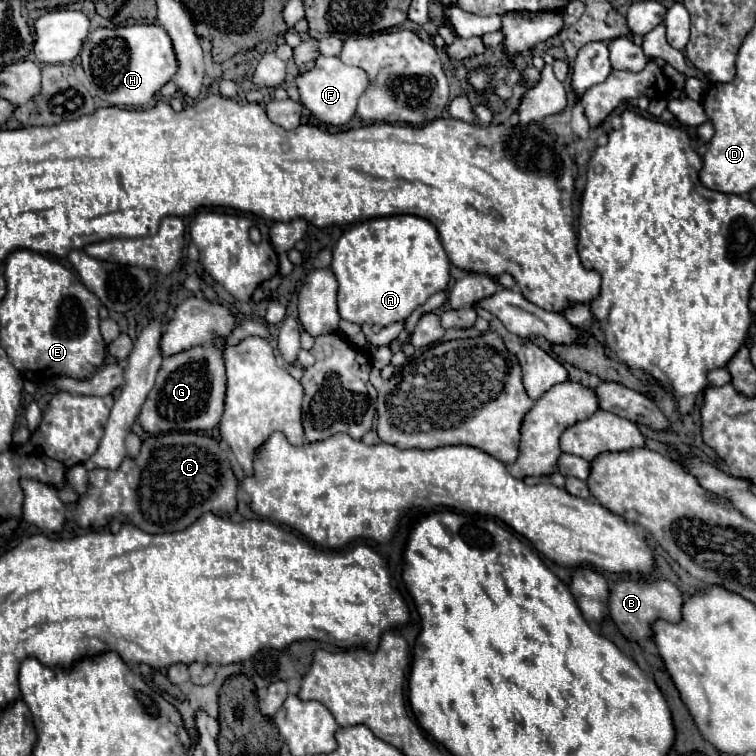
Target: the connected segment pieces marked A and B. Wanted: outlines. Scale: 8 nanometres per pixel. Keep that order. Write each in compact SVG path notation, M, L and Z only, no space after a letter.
M417 215L373 217L353 225L333 249L331 271L339 281L339 315L351 323L391 325L403 321L449 283L449 259L433 223Z
M619 579L611 591L609 591L609 599L607 599L607 607L609 613L613 617L613 621L617 623L619 631L631 639L631 641L643 641L651 637L651 623L659 617L675 623L681 619L681 603L683 603L683 595L681 591L665 579L653 579L653 581L639 581L639 579Z

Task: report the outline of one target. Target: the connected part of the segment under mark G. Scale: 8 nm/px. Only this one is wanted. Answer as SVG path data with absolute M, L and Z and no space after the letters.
M199 345L165 357L155 387L145 399L139 423L147 433L163 431L211 431L219 425L225 399L225 367L215 345Z

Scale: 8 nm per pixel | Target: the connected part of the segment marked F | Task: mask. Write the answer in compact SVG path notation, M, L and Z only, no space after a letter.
M319 55L315 59L315 67L295 75L295 83L299 87L301 103L323 123L343 127L355 115L355 107L363 91L367 89L367 73L361 67L345 65L339 57Z

